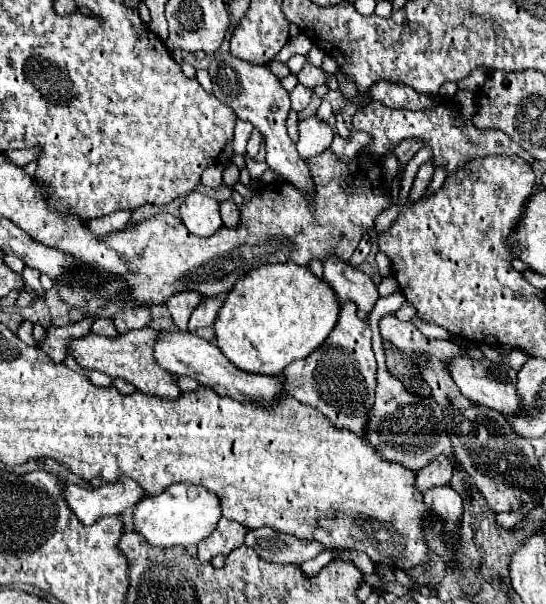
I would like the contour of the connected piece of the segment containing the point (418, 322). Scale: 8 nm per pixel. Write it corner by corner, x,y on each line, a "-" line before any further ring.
417,316
411,318
411,324
417,326
427,338
451,338
451,334
447,334
447,330
443,330
441,326
435,326
433,322
425,322
425,320
417,318

